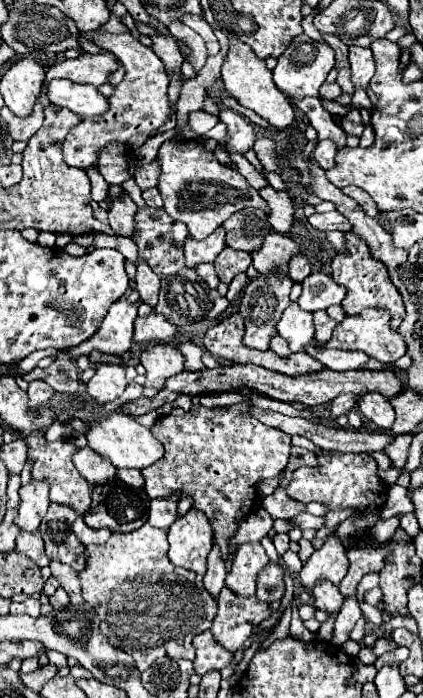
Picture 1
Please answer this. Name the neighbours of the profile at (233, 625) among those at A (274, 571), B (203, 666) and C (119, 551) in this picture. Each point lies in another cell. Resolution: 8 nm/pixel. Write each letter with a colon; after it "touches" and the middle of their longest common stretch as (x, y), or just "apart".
A: touches (261, 599)
B: touches (219, 643)
C: touches (215, 614)

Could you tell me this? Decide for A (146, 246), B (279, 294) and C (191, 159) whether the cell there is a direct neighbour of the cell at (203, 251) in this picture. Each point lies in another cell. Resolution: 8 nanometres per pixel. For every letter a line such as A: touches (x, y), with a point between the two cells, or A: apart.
A: touches (183, 251)
B: apart
C: touches (206, 236)

